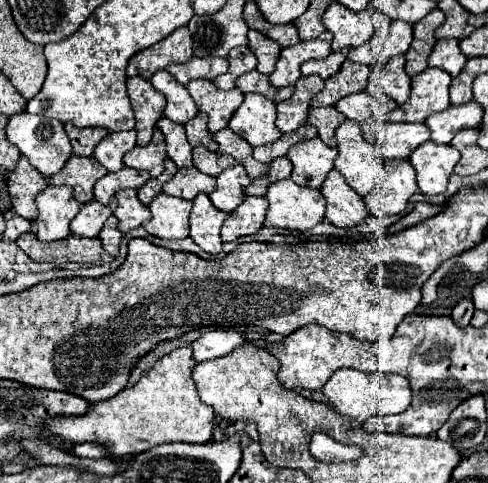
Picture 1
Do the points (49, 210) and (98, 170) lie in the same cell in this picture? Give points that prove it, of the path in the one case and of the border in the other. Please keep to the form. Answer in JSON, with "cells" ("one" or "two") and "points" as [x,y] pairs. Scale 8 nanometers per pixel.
{"cells":"two","points":[[49,184],[57,186],[67,185],[72,187],[76,201],[78,201],[78,203],[81,204]]}

